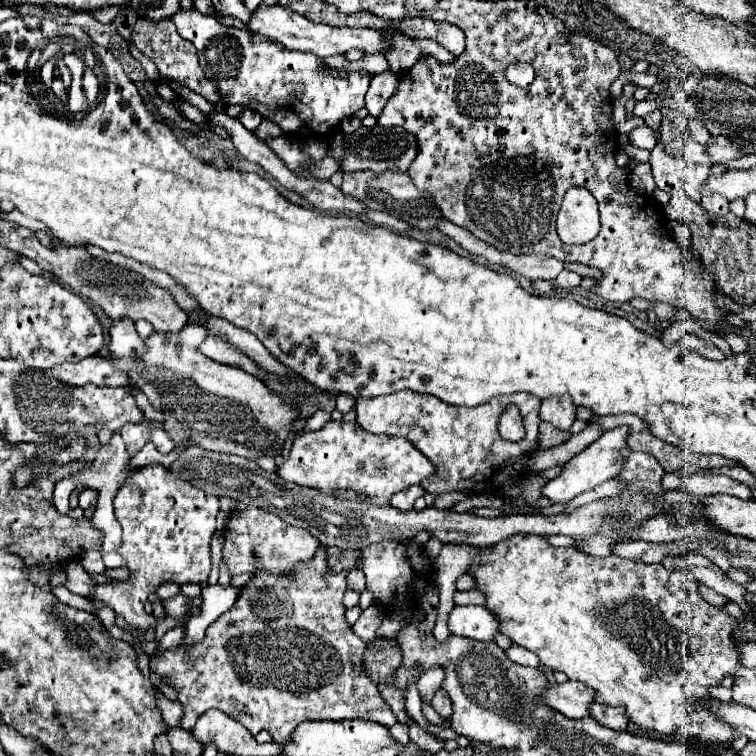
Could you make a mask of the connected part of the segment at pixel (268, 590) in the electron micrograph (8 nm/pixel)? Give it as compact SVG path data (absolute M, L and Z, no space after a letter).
M320 548L318 554L306 562L306 564L298 564L296 566L296 574L292 576L286 576L286 578L276 578L276 576L270 576L266 572L258 572L256 578L244 586L240 590L240 598L238 602L234 604L234 608L230 612L226 612L224 616L220 616L208 630L206 630L206 636L202 642L194 644L194 646L180 646L180 648L170 648L162 654L152 654L150 658L150 670L158 676L158 678L168 678L168 686L174 688L178 692L178 702L182 704L182 718L180 718L180 728L184 730L192 730L196 720L206 712L206 710L212 710L212 708L218 708L222 710L224 714L236 718L242 726L246 726L254 736L260 732L260 730L268 730L274 738L274 742L278 744L284 744L290 734L294 732L294 728L300 724L300 722L308 722L308 720L346 720L346 718L364 718L364 720L370 720L370 722L380 722L384 726L394 726L398 720L396 716L392 714L390 706L384 702L384 698L380 696L380 692L376 690L376 686L364 676L362 672L362 654L364 654L364 642L360 642L360 638L352 632L352 628L348 626L348 622L344 620L344 604L342 604L342 596L346 592L346 574L348 570L342 570L340 574L330 574L328 568L326 568L326 548Z

